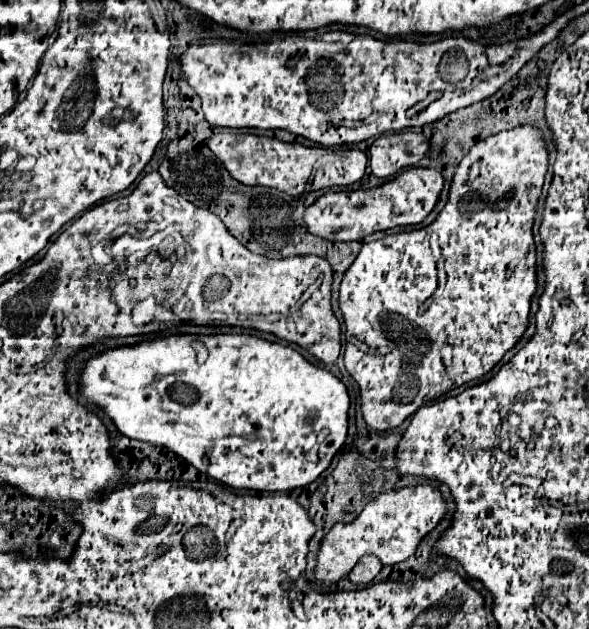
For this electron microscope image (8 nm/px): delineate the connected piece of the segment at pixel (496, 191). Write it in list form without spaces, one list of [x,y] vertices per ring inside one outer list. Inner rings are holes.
[[[520,125],[520,127],[514,127],[510,131],[500,131],[496,135],[490,135],[486,139],[478,141],[470,149],[470,153],[460,161],[458,171],[454,175],[454,191],[450,191],[450,199],[448,199],[444,211],[438,215],[438,219],[432,225],[422,227],[418,231],[386,235],[384,239],[366,243],[362,247],[360,255],[356,257],[356,261],[350,265],[350,269],[346,271],[346,275],[342,279],[338,301],[346,325],[346,341],[348,341],[346,343],[344,365],[346,371],[360,385],[362,415],[364,415],[364,421],[370,427],[380,429],[380,431],[396,429],[408,417],[412,417],[416,409],[436,401],[446,391],[450,391],[454,387],[460,387],[468,381],[476,381],[476,379],[484,377],[486,373],[490,373],[494,369],[494,365],[522,339],[522,335],[528,327],[530,301],[532,301],[532,295],[536,293],[536,287],[538,287],[538,281],[536,281],[536,245],[534,245],[532,225],[534,225],[534,215],[536,215],[536,209],[538,209],[538,199],[540,199],[540,193],[542,193],[546,171],[548,171],[548,145],[546,145],[544,135],[542,135],[540,129],[536,129],[532,125]],[[440,261],[442,261],[442,267],[444,267],[444,273],[446,273],[446,283],[444,285],[438,279],[438,271],[440,271],[438,263]],[[446,345],[452,349],[450,363],[444,363],[444,359],[442,359],[442,347],[446,347]]]

